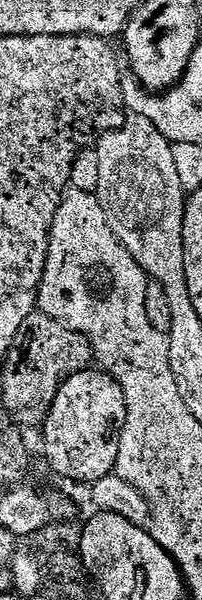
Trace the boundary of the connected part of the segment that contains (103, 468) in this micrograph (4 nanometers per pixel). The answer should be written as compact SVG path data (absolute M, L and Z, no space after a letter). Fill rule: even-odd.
M103 369L79 371L58 389L58 397L42 424L49 465L64 479L93 485L115 472L120 434L125 425L126 397L122 385Z

